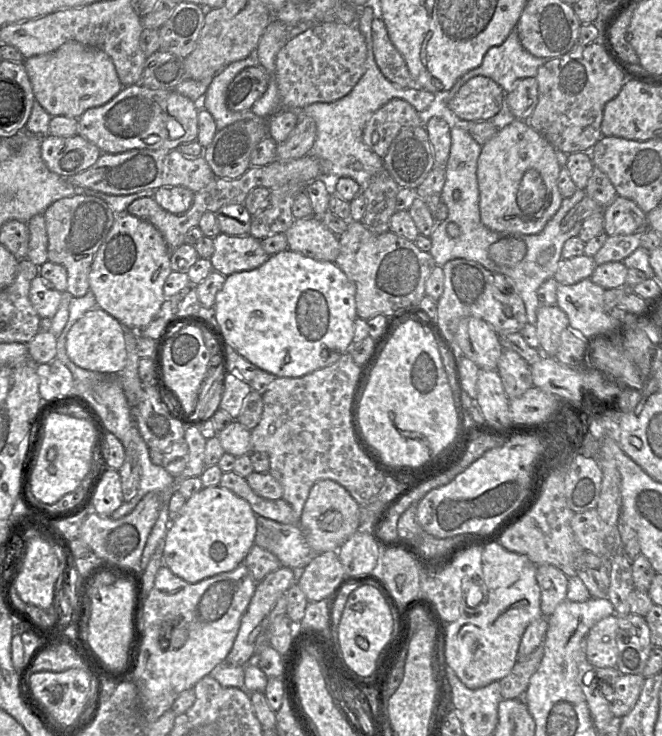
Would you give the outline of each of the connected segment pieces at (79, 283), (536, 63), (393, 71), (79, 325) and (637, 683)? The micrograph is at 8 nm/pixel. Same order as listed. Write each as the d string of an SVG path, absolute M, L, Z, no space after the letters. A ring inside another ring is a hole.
M77 195L54 202L46 209L44 216L48 236L48 261L61 265L66 269L66 294L75 298L83 297L90 291L89 273L93 259L112 228L117 215L102 199L94 196Z
M515 27L501 45L493 46L486 52L480 66L462 75L449 91L435 95L443 95L448 104L469 79L480 75L493 79L508 93L514 89L518 80L536 77L538 68L547 60L532 55L522 46Z
M380 16L373 18L371 29L374 57L382 74L398 87L416 87L404 58L391 42Z
M99 307L87 311L69 330L66 354L78 367L104 374L120 374L126 366L126 344L123 325Z
M621 674L611 693L610 710L614 717L628 714L638 701L645 682L642 674Z

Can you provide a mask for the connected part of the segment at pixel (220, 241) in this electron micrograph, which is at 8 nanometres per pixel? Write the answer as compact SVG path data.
M220 233L212 239L214 252L209 260L213 270L225 277L254 270L270 257L261 247L260 240L250 235L230 236Z

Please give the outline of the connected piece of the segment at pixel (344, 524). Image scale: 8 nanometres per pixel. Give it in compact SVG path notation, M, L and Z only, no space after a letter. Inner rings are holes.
M330 479L319 480L310 490L299 525L314 554L338 551L354 533L361 529L361 506L339 483Z

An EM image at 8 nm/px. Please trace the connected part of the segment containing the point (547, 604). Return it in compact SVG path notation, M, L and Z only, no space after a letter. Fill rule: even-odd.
M541 564L536 566L541 612L543 616L549 617L556 607L567 598L569 577L553 565Z

